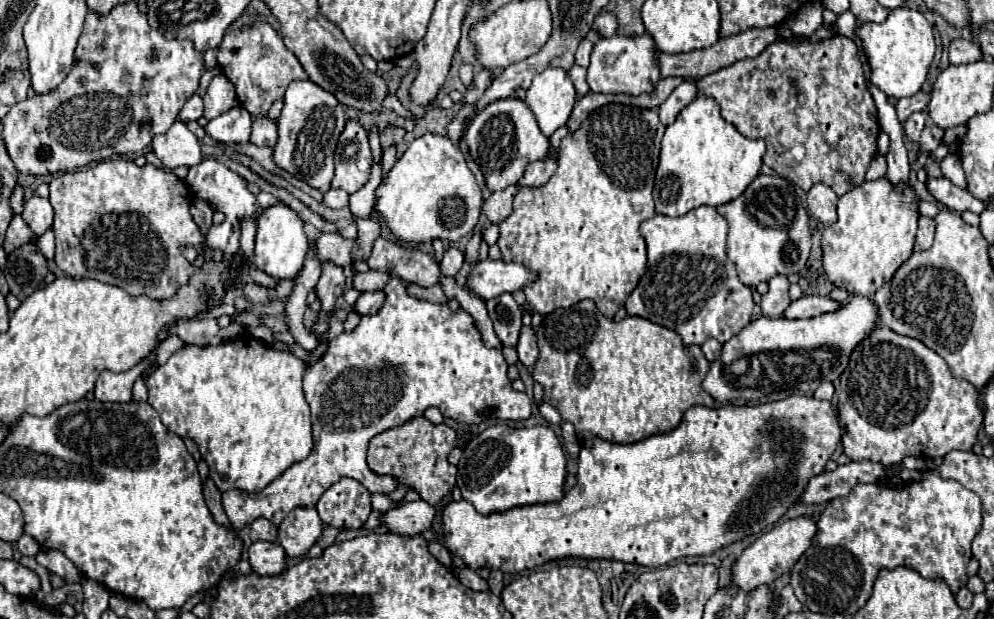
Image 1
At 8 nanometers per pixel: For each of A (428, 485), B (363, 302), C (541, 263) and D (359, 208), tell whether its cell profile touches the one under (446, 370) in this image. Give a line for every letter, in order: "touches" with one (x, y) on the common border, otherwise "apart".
A: touches (383, 431)
B: touches (380, 307)
C: apart
D: apart

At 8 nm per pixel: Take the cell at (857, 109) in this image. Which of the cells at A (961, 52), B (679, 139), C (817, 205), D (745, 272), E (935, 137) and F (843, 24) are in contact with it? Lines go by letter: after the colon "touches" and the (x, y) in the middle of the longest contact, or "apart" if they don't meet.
A: apart
B: touches (735, 125)
C: touches (825, 185)
D: touches (787, 178)
E: apart
F: touches (847, 36)

